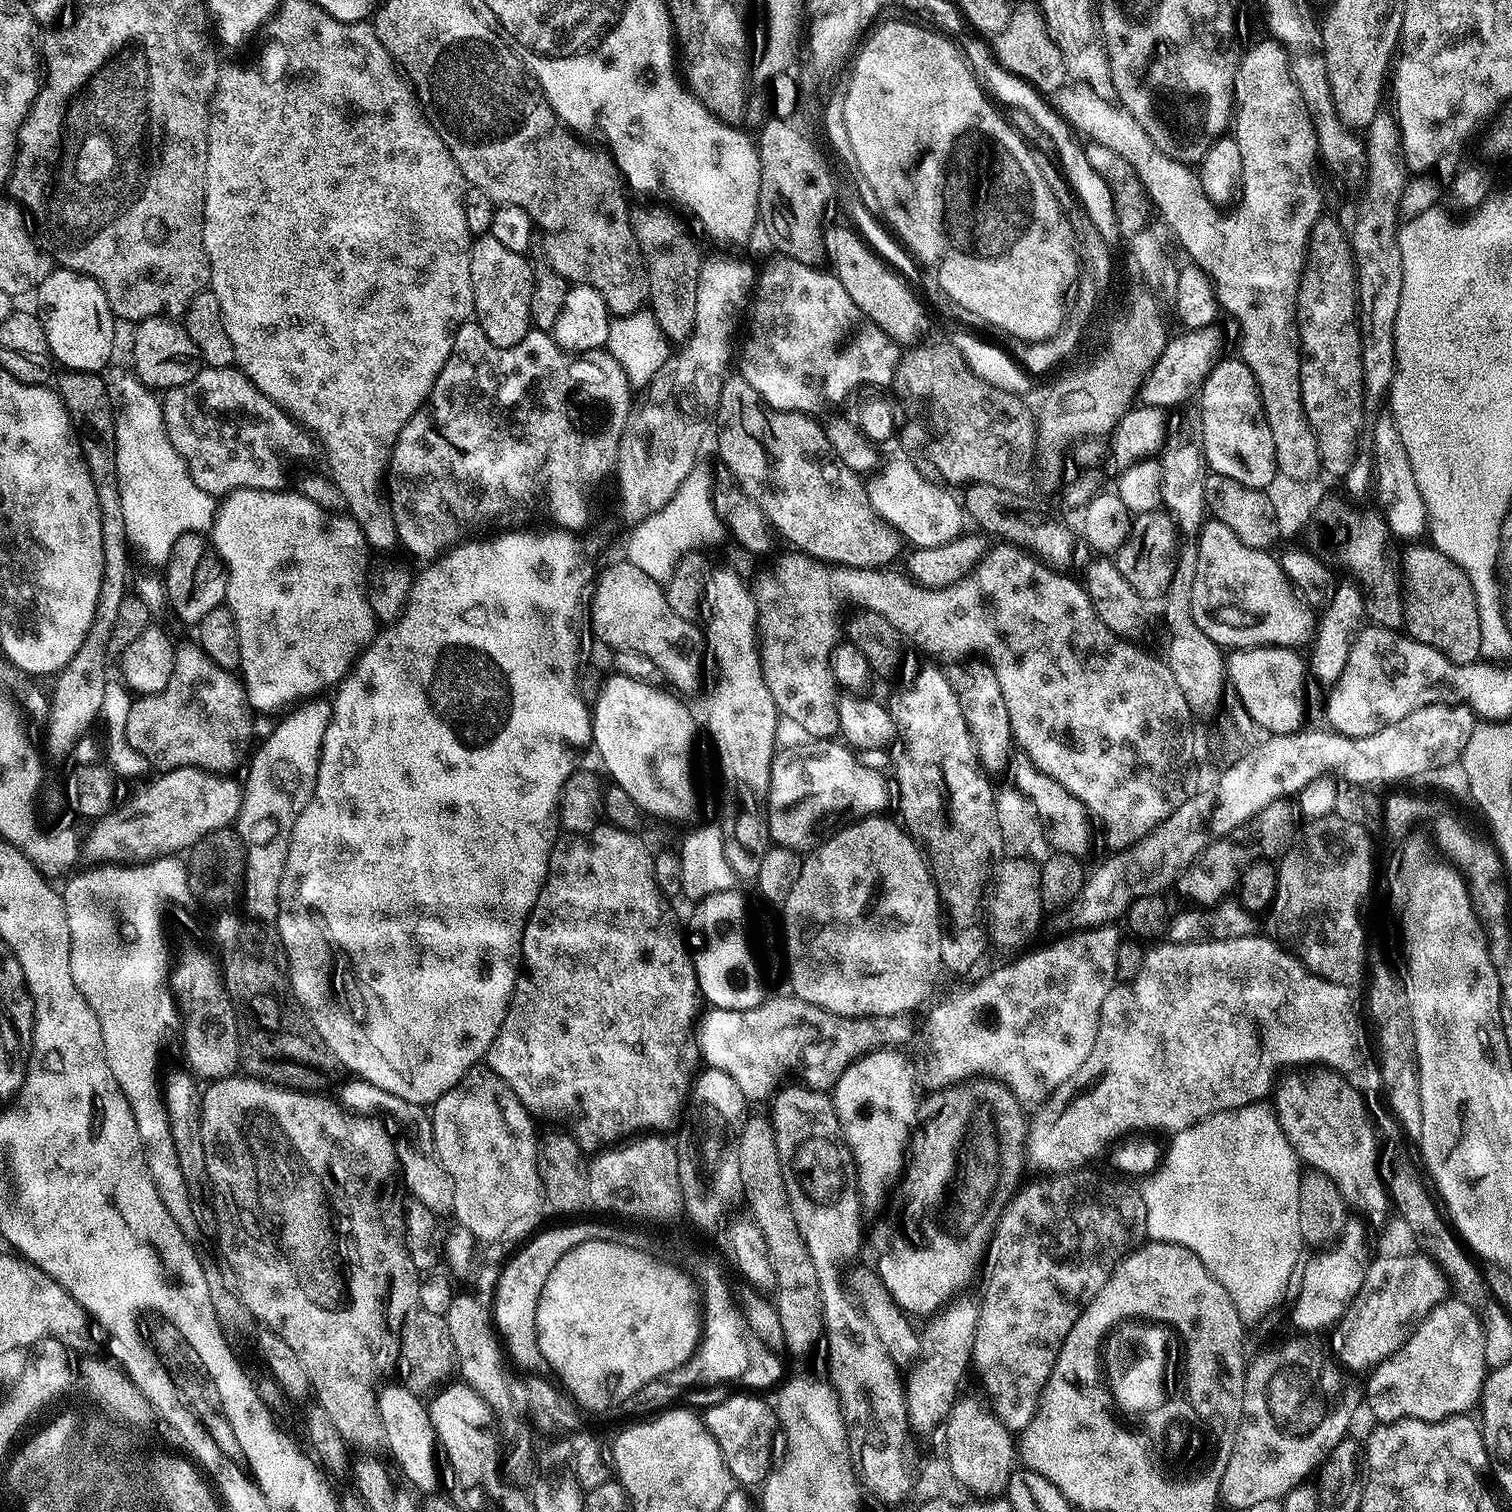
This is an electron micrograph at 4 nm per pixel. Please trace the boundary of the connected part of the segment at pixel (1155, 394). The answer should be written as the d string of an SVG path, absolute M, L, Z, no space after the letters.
M1193 328L1180 338L1173 337L1162 350L1162 358L1148 371L1144 383L1140 385L1138 400L1141 405L1172 410L1197 395L1200 386L1210 374L1214 361L1221 355L1220 344L1212 340L1212 328Z

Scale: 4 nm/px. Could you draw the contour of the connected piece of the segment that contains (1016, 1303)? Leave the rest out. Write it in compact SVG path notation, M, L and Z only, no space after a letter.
M1092 1170L1044 1174L1041 1175L1041 1180L1030 1181L1031 1179L1029 1179L1009 1202L1009 1206L1002 1214L1001 1220L993 1232L992 1240L988 1243L987 1255L983 1260L984 1296L979 1297L980 1317L978 1318L978 1330L976 1331L976 1341L972 1347L972 1355L975 1363L977 1365L980 1363L980 1368L984 1371L984 1376L988 1380L991 1390L996 1392L996 1404L994 1403L996 1415L1000 1417L1008 1429L1016 1434L1023 1433L1024 1429L1036 1419L1037 1413L1040 1411L1040 1399L1044 1393L1044 1387L1054 1370L1054 1362L1066 1342L1066 1336L1070 1334L1070 1330L1084 1313L1084 1308L1102 1290L1102 1286L1106 1286L1106 1282L1112 1279L1112 1272L1120 1265L1120 1261L1128 1253L1135 1252L1141 1244L1145 1243L1148 1234L1146 1226L1148 1201L1145 1193L1141 1189L1139 1192L1138 1189L1131 1188L1128 1184L1119 1184L1116 1180L1103 1180L1102 1177L1095 1176L1094 1173L1088 1171Z

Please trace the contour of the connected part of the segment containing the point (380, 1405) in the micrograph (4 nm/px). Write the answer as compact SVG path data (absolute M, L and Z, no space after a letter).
M396 1382L396 1384L386 1385L384 1389L381 1387L377 1391L376 1409L382 1420L383 1443L388 1444L388 1452L396 1459L401 1474L413 1484L411 1487L417 1493L418 1491L420 1494L435 1493L438 1446L425 1401L417 1393L405 1388L403 1383Z

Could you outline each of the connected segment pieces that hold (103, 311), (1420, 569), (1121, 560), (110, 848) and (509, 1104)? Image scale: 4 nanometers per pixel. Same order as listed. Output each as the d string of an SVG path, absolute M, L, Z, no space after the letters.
M57 267L40 281L35 296L35 307L44 323L53 361L57 365L65 364L65 369L74 372L103 373L109 367L108 359L116 344L118 320L112 315L112 307L102 286L98 286L94 278L71 272L69 268Z
M1423 544L1413 545L1404 554L1404 572L1402 568L1402 586L1406 591L1404 599L1404 621L1406 632L1417 644L1425 644L1438 650L1450 662L1455 664L1474 664L1481 659L1482 630L1478 618L1478 602L1474 586L1470 586L1470 578L1446 554L1436 548Z
M1167 511L1138 512L1133 515L1132 527L1127 529L1124 544L1114 553L1114 559L1122 578L1134 586L1134 590L1146 602L1159 601L1166 586L1170 586L1174 567L1172 543L1177 538L1174 521Z
M169 768L161 771L157 780L152 780L141 792L136 792L124 805L120 812L124 816L109 814L95 821L92 834L86 840L86 852L93 856L93 861L100 862L145 862L160 855L168 855L175 849L189 847L192 840L200 833L227 828L241 819L246 795L242 784L231 775L219 772L206 772L202 768Z
M487 1066L471 1068L442 1098L431 1105L432 1133L436 1156L454 1184L454 1206L451 1215L465 1233L474 1234L477 1241L500 1240L519 1220L524 1220L536 1207L541 1207L540 1175L536 1169L538 1132L532 1129L533 1117L521 1102Z

